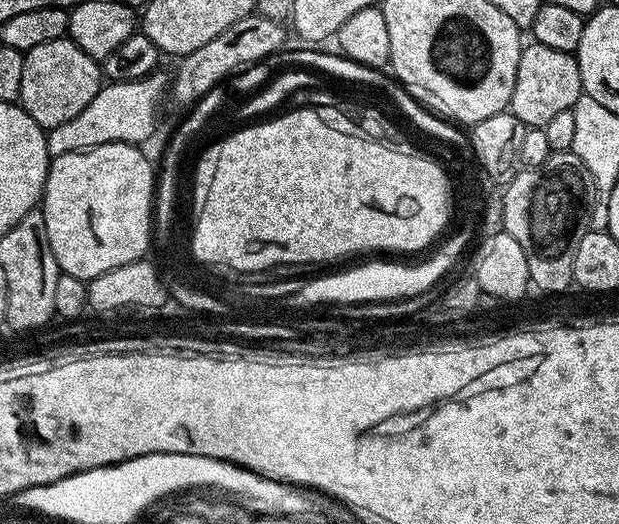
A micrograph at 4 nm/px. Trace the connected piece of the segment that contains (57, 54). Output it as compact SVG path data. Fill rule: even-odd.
M68 36L51 39L51 43L39 43L39 47L31 47L24 54L19 104L46 131L59 127L59 123L67 123L67 119L75 119L101 89L102 66Z

